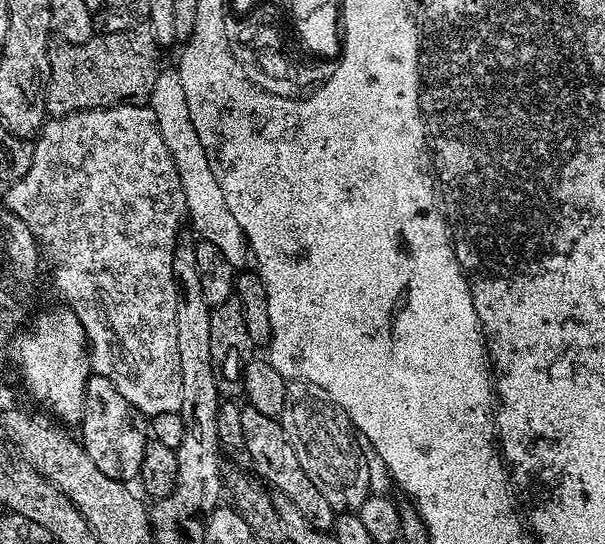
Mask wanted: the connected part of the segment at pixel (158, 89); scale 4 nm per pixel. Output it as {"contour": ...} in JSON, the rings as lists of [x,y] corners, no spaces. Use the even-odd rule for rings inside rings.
{"contour":[[[163,69],[155,82],[155,90],[148,99],[149,105],[155,112],[163,142],[174,158],[175,169],[178,170],[179,180],[182,182],[185,209],[192,225],[191,229],[200,240],[206,240],[218,247],[226,255],[232,268],[243,269],[250,260],[248,244],[244,231],[236,221],[234,214],[223,197],[223,191],[214,179],[214,172],[210,169],[209,159],[198,139],[198,132],[190,120],[190,110],[183,91],[181,76],[177,69]]]}

